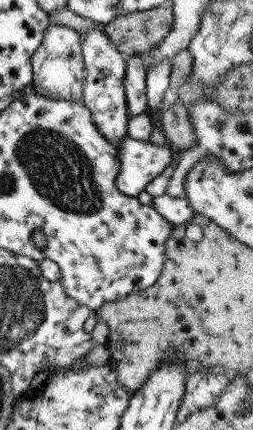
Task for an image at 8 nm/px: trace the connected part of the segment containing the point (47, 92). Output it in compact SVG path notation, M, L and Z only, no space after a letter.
M62 24L46 28L42 34L42 42L31 56L31 81L27 89L37 93L38 96L82 103L85 66L81 57L80 42L81 36Z

